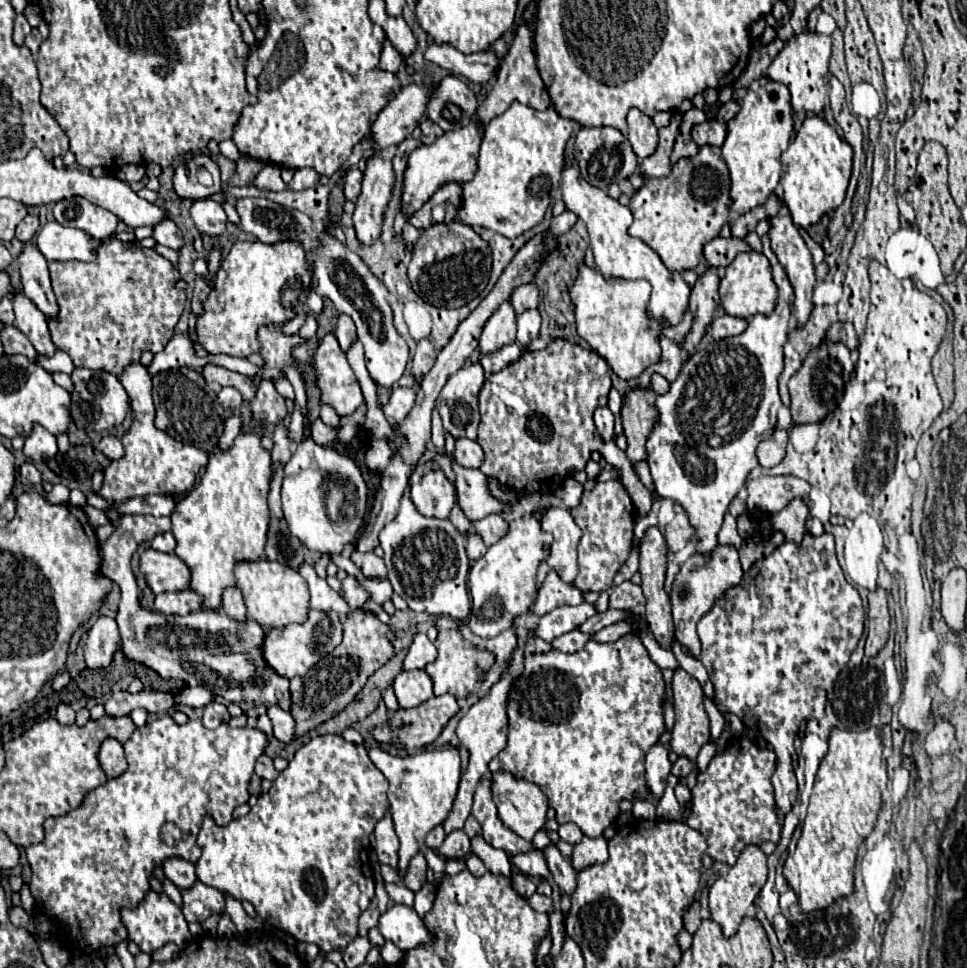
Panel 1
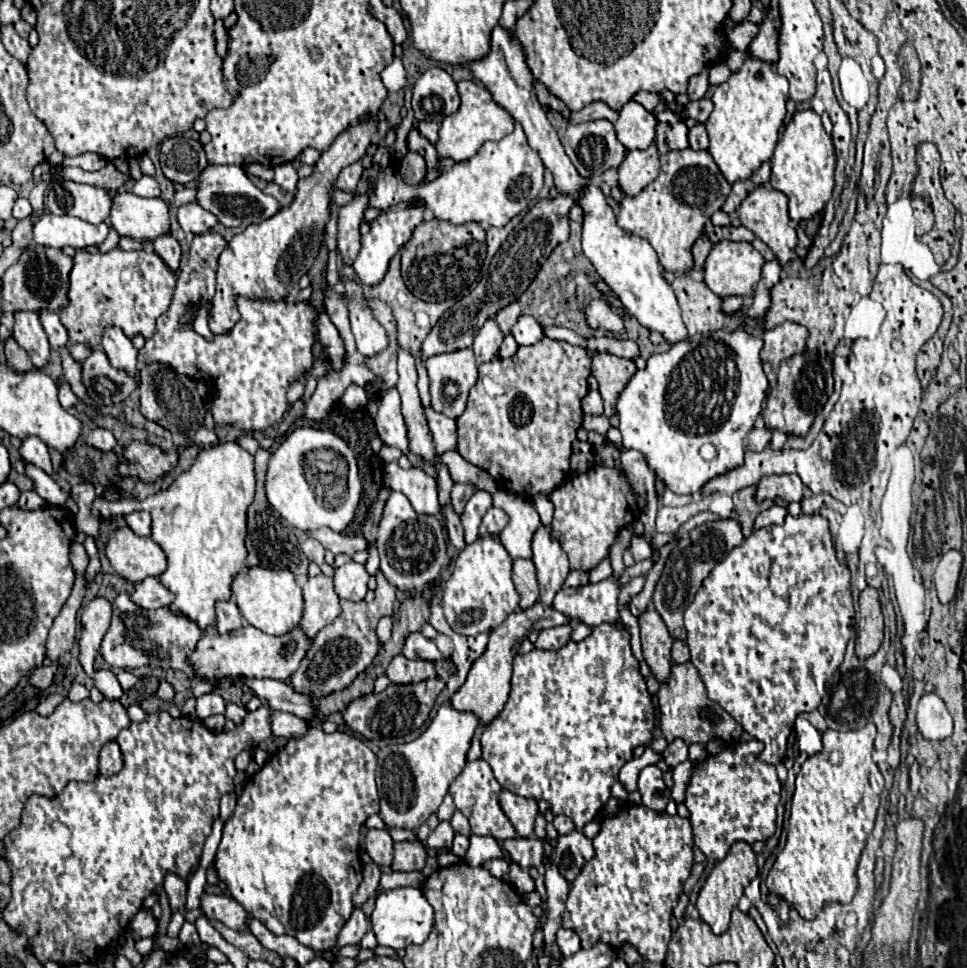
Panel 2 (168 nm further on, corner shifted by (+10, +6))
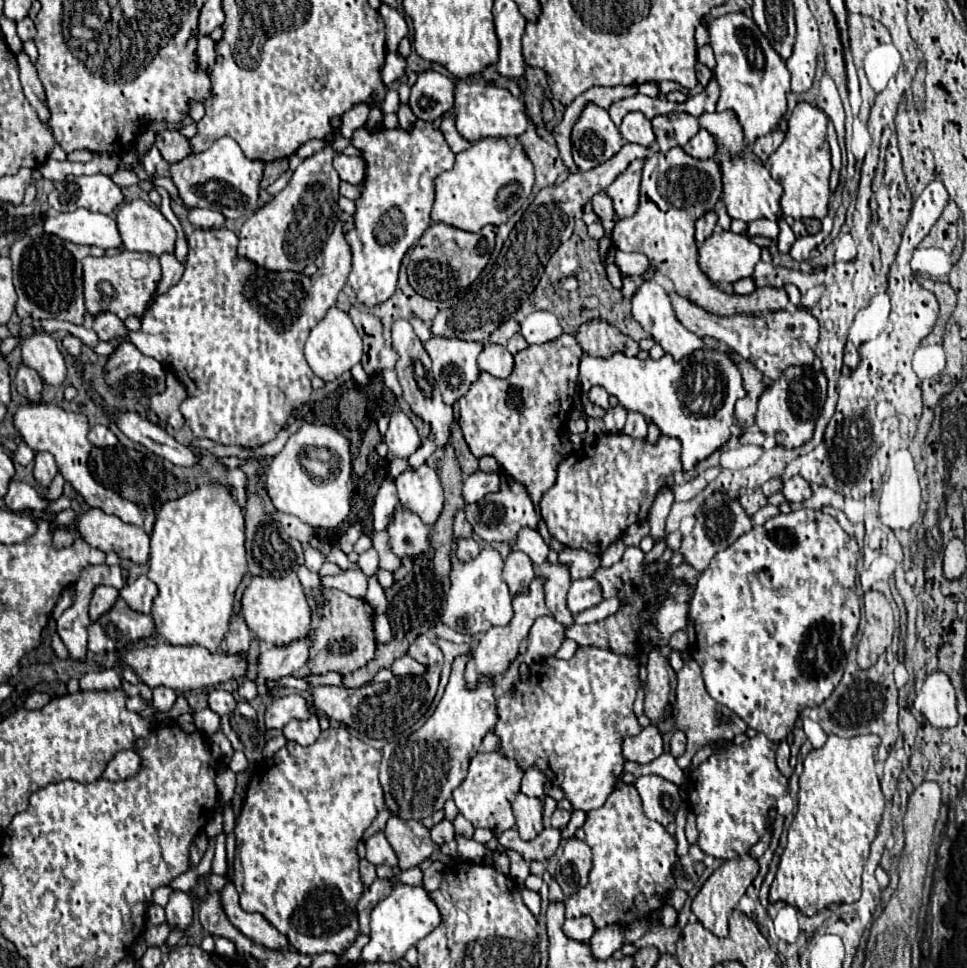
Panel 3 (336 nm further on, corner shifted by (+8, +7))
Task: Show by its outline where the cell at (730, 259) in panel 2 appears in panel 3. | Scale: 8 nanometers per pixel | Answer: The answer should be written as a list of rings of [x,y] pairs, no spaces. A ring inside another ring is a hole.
[[[715,231],[699,247],[699,267],[717,285],[753,277],[759,259],[761,247],[733,231]]]

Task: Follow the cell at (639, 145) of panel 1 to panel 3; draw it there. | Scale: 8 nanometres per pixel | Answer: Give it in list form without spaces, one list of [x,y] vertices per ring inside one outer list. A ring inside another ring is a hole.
[[[631,111],[623,117],[623,123],[619,127],[623,139],[627,143],[637,143],[643,147],[649,147],[655,141],[655,133],[651,129],[651,121],[641,111]]]

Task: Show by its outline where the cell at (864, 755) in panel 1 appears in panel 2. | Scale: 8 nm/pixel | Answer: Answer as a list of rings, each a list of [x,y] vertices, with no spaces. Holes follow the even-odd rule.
[[[867,724],[865,728],[851,730],[851,732],[835,732],[835,730],[823,732],[823,750],[815,756],[809,756],[803,762],[801,772],[797,774],[795,794],[791,800],[787,844],[779,852],[767,876],[767,888],[773,896],[779,896],[781,900],[785,900],[807,920],[813,920],[813,916],[817,916],[817,912],[825,904],[829,902],[849,904],[849,900],[853,900],[853,896],[857,894],[855,870],[859,864],[859,856],[865,850],[867,838],[873,830],[875,814],[879,808],[879,796],[883,792],[883,776],[871,758],[875,734],[877,734],[877,728],[873,724]],[[833,750],[841,752],[839,764],[833,764],[829,760],[829,754]]]

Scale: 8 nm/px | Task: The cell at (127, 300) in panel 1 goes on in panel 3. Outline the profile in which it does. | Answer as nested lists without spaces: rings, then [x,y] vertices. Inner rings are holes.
[[[123,249],[113,257],[105,255],[83,259],[83,295],[85,295],[85,309],[91,317],[109,311],[123,321],[131,315],[143,319],[157,291],[159,281],[161,281],[161,265],[159,259],[151,253],[133,253]]]

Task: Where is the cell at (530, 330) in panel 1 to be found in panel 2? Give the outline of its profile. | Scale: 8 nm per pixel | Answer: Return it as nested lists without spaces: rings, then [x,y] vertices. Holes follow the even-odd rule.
[[[521,316],[517,320],[517,324],[511,330],[513,338],[517,340],[519,346],[529,346],[529,344],[537,344],[539,340],[545,338],[543,334],[543,326],[533,318],[533,316]]]

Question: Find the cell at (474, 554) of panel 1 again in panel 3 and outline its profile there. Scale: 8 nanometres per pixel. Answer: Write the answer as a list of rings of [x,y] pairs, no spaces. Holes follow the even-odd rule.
[[[477,471],[477,473],[469,475],[463,485],[463,497],[465,497],[465,503],[469,503],[469,505],[477,503],[485,495],[497,493],[497,491],[499,491],[499,475],[497,473]]]

